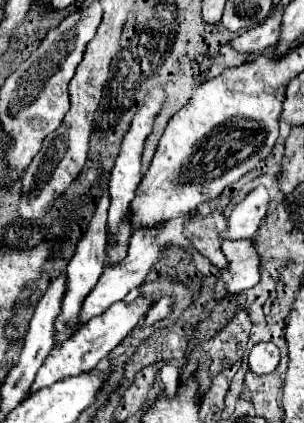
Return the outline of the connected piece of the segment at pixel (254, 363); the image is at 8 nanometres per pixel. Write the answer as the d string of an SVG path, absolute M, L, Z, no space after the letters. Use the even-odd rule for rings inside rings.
M262 342L256 344L250 352L250 370L258 376L262 374L270 374L276 370L276 366L280 364L280 350L270 344L270 342Z

